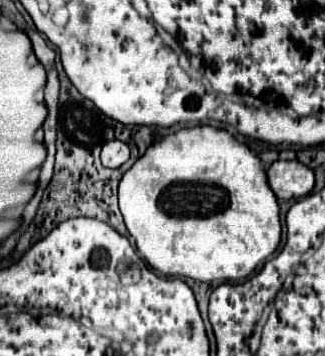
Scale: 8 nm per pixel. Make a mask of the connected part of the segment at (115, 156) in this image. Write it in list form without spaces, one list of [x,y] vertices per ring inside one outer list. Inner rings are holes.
[[[111,140],[109,144],[103,146],[101,150],[101,162],[107,168],[119,168],[129,160],[129,148],[121,140]]]

